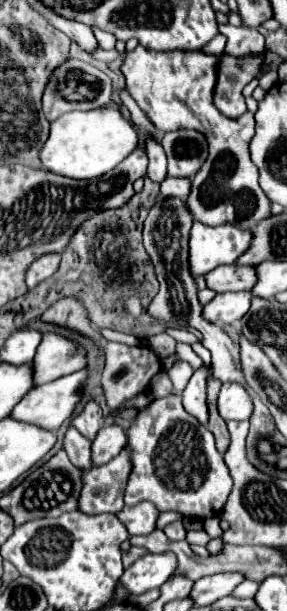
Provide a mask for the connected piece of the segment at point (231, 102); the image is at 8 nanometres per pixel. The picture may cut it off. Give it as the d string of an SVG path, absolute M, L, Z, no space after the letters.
M230 55L220 57L218 81L216 81L216 91L214 91L214 105L222 113L240 115L246 111L242 87L258 75L262 59L264 59L264 55L244 57L244 59L236 59Z

